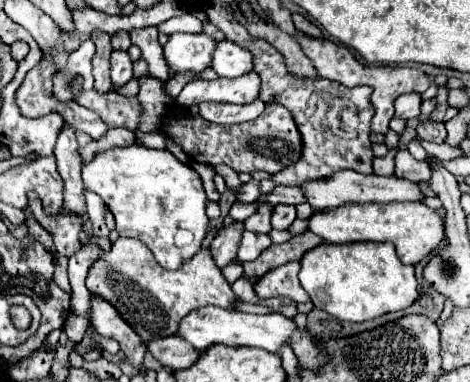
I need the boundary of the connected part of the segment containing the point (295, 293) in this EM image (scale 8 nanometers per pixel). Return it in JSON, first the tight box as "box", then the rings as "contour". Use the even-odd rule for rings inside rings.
{"box":[254,261,310,303],"contour":[[[290,261],[286,265],[280,265],[278,269],[270,269],[270,273],[264,273],[264,277],[258,279],[258,283],[254,285],[254,291],[262,299],[284,295],[296,303],[304,303],[310,297],[298,281],[298,271],[300,271],[298,261]]]}

